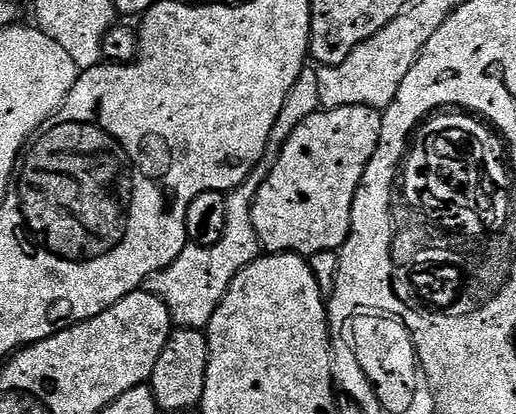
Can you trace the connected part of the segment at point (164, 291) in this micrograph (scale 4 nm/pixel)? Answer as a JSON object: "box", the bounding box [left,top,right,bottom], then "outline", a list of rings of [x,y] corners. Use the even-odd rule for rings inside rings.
{"box":[146,63,321,330],"outline":[[[308,63],[303,66],[301,75],[297,75],[297,83],[293,83],[293,88],[289,91],[289,96],[285,99],[285,107],[281,107],[281,115],[277,115],[277,123],[273,127],[273,131],[269,135],[269,143],[267,144],[267,153],[261,159],[261,163],[250,173],[245,179],[245,183],[241,183],[238,187],[230,190],[226,194],[227,198],[227,222],[225,223],[225,235],[221,235],[221,239],[212,245],[192,245],[187,244],[181,251],[181,255],[177,255],[175,262],[169,267],[165,267],[160,273],[154,273],[146,283],[146,292],[157,295],[165,303],[165,307],[169,307],[171,312],[171,320],[180,329],[202,329],[206,330],[207,324],[213,319],[213,311],[217,311],[217,307],[221,303],[221,299],[229,291],[229,287],[233,283],[233,279],[246,265],[252,265],[253,262],[261,255],[261,246],[259,236],[253,227],[253,215],[251,208],[255,202],[257,191],[261,187],[261,183],[265,183],[265,179],[269,175],[269,171],[275,166],[275,160],[279,158],[279,153],[283,149],[283,144],[289,139],[289,135],[293,135],[293,131],[297,127],[301,127],[301,123],[305,123],[305,119],[309,119],[309,115],[320,112],[321,109],[321,83],[319,82],[319,69],[314,64]]]}

